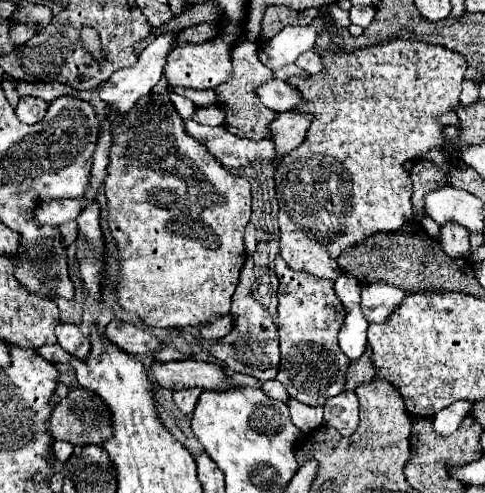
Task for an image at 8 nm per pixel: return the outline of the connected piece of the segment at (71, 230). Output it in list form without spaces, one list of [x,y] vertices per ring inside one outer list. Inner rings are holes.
[[[71,220],[71,222],[67,222],[67,224],[61,224],[61,226],[59,226],[59,230],[63,232],[63,244],[65,244],[65,246],[69,246],[71,242],[75,242],[79,226],[77,226],[77,222],[75,222],[75,220]]]

